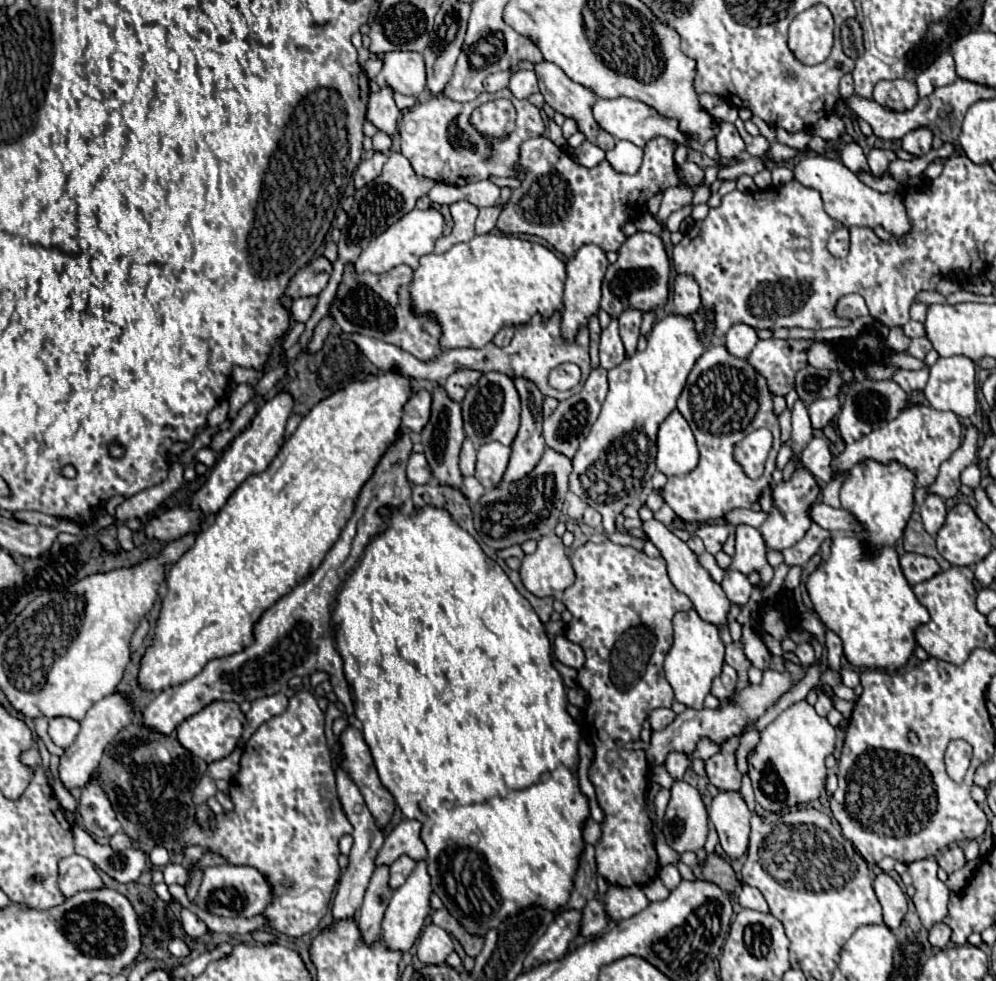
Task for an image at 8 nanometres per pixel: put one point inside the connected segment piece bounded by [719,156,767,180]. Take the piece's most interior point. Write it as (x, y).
(753, 165)

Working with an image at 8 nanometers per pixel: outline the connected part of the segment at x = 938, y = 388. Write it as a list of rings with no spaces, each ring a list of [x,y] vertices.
[[[965,356],[939,358],[931,368],[925,398],[935,410],[951,410],[969,418],[977,410],[975,364]]]

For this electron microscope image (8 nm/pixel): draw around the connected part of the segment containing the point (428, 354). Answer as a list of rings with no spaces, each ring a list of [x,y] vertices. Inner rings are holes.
[[[347,266],[337,290],[337,302],[331,306],[335,322],[345,334],[363,334],[411,352],[415,358],[429,362],[435,360],[443,348],[439,344],[441,326],[433,314],[415,314],[409,284],[413,270],[409,266],[395,266],[387,274],[357,274]]]

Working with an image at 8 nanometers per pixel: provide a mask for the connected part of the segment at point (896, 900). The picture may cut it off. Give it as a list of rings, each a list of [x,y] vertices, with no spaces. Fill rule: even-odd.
[[[881,872],[875,880],[873,880],[873,890],[883,906],[883,920],[885,924],[895,930],[907,910],[907,896],[903,894],[901,886],[885,872]]]

